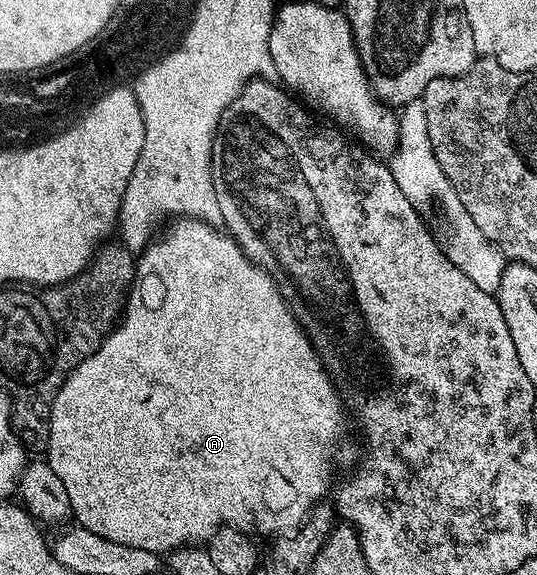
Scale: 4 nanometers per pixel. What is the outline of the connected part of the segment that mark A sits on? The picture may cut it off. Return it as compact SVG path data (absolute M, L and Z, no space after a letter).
M180 218L171 221L165 229L151 241L145 250L141 251L140 257L137 259L134 285L130 287L130 292L126 296L126 305L118 325L110 331L110 335L102 342L100 349L92 352L92 356L84 359L66 377L66 383L62 385L58 395L54 397L52 412L50 413L50 439L44 451L45 457L50 463L52 472L56 472L56 476L60 476L60 481L64 483L64 489L68 491L68 504L73 521L88 532L96 532L96 536L104 536L104 540L112 540L116 544L128 544L130 548L144 548L145 551L166 556L171 550L178 549L179 546L205 543L221 526L231 526L237 530L243 530L245 534L251 536L259 536L258 534L289 535L302 525L302 521L306 519L310 509L323 501L331 489L330 461L338 454L338 445L342 442L342 433L346 430L346 418L348 419L344 403L338 397L338 391L334 389L334 383L331 382L329 374L322 366L322 361L319 360L318 354L314 351L310 338L302 331L300 324L286 307L282 293L278 291L278 285L272 280L272 276L261 270L255 262L248 260L248 256L234 243L229 234L223 232L218 226L210 226L207 222L201 222L195 218Z

